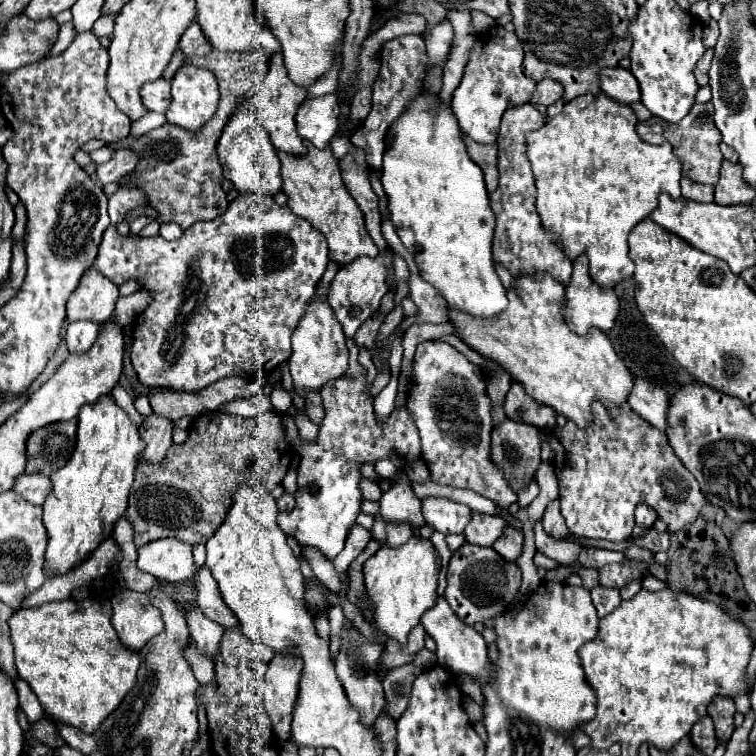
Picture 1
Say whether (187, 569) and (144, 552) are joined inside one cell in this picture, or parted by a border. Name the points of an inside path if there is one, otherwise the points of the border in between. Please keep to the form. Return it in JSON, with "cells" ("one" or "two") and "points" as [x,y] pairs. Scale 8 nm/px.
{"cells":"one","points":[[170,559],[152,564]]}

